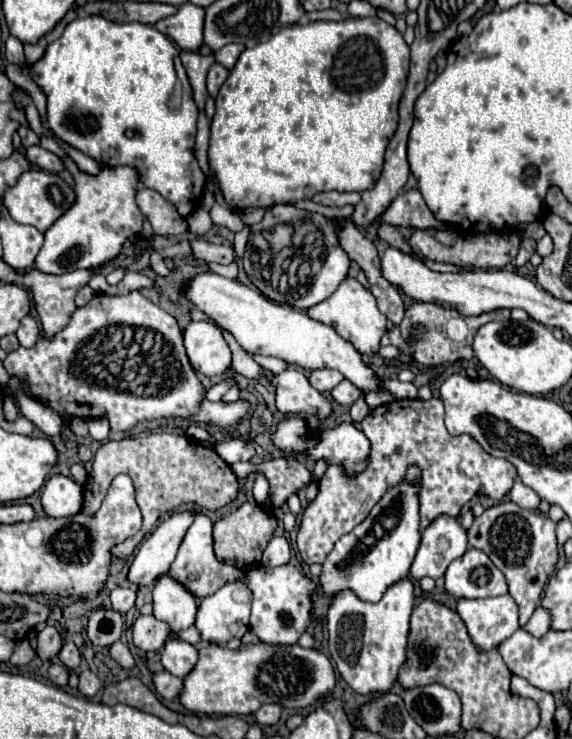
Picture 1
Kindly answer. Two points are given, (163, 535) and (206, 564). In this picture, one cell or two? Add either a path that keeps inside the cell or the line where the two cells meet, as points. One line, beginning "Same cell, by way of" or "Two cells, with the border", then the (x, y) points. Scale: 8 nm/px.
Two cells, with the border (169, 571), (172, 562), (174, 562), (178, 555), (188, 528), (190, 528), (196, 516), (199, 516), (200, 513)

